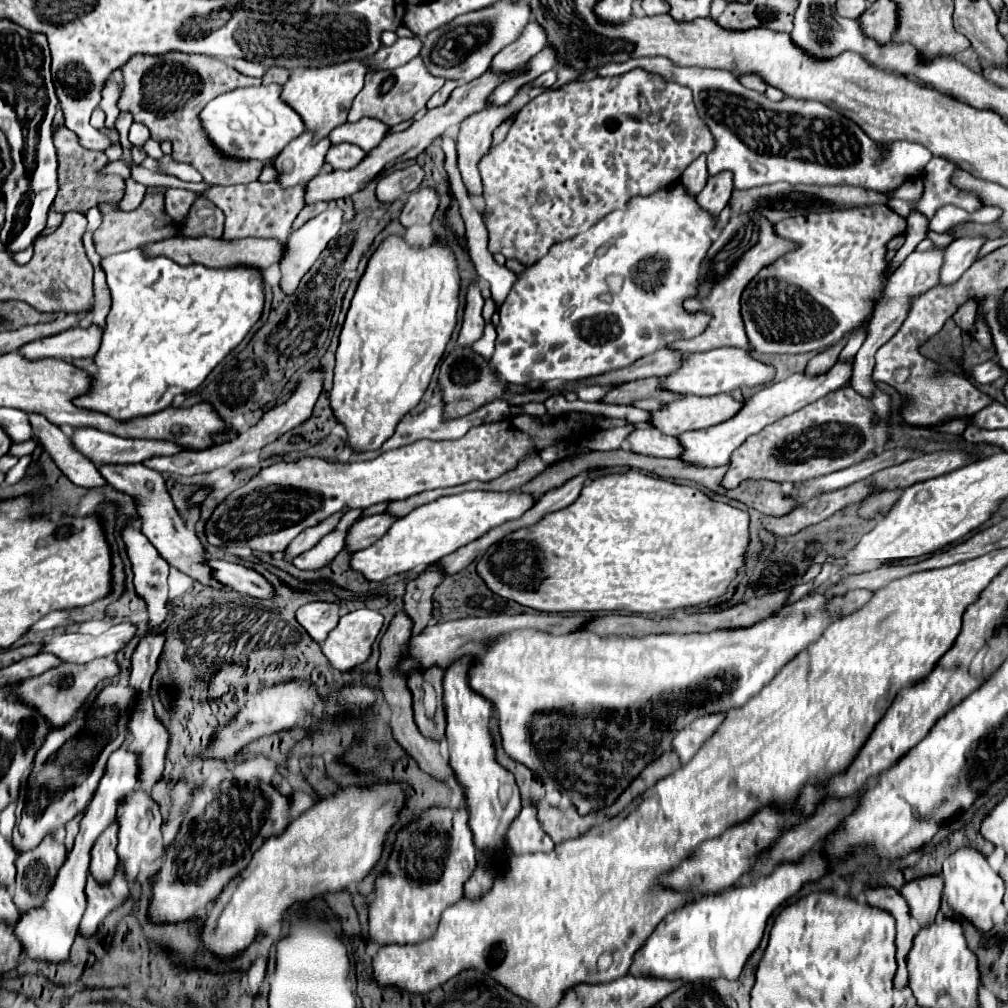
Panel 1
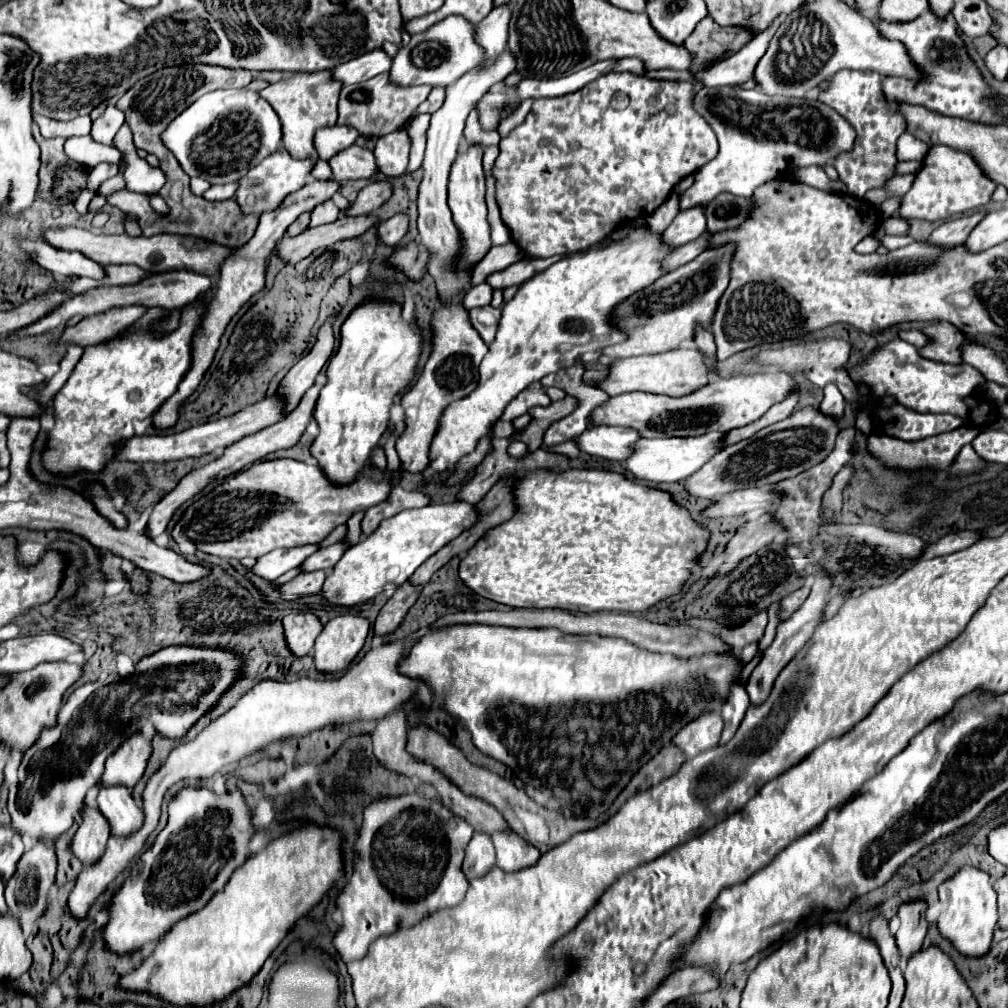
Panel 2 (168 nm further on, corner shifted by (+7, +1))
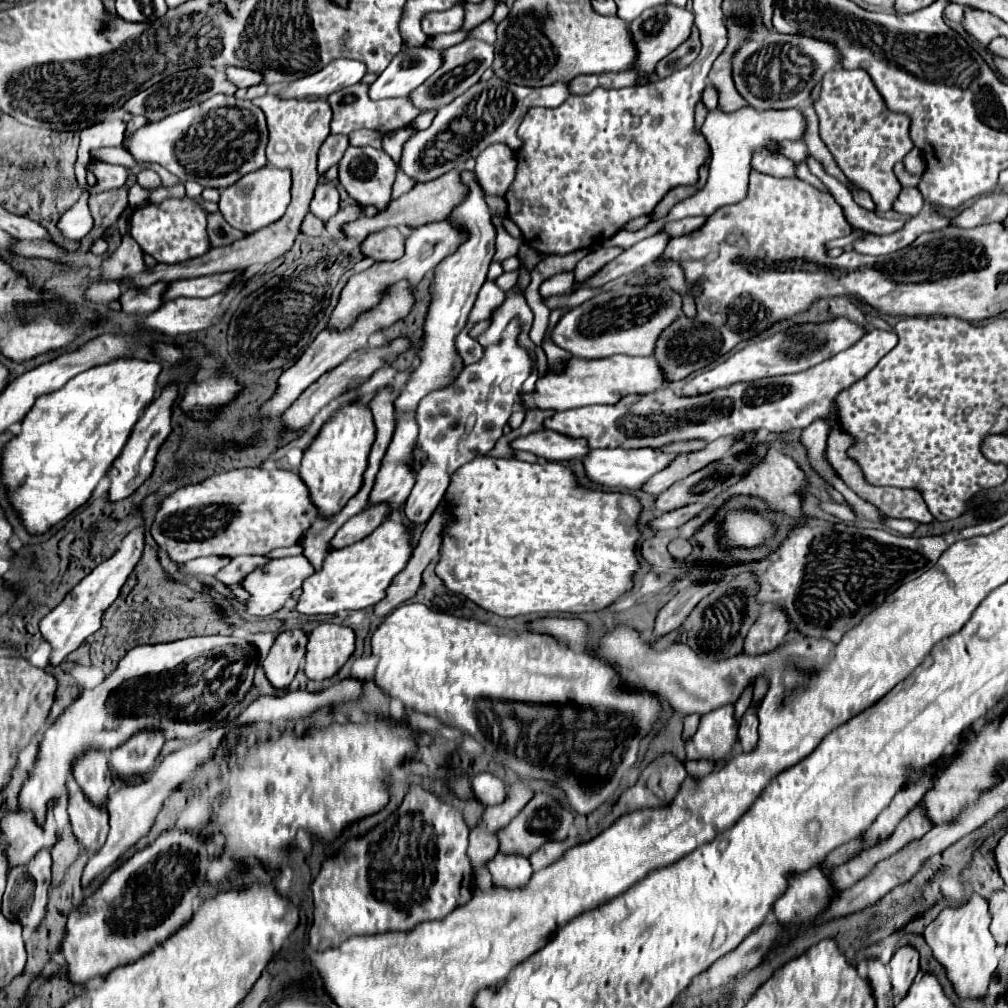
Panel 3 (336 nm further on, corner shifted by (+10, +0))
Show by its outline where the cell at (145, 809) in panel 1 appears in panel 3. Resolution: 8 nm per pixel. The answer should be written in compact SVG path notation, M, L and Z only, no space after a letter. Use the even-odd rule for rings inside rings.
M100 751L84 753L74 763L74 779L82 793L94 805L108 803L108 791L112 787L112 771L108 769L106 755Z

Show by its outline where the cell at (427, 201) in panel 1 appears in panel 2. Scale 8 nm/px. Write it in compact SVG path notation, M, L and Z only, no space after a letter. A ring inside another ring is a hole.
M397 214L377 226L377 236L385 246L397 246L401 238L407 234L407 228L407 214Z

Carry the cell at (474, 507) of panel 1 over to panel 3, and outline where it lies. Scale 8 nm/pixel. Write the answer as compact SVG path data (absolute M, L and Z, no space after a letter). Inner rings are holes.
M386 519L362 541L332 551L328 555L328 561L324 561L322 571L314 573L312 577L308 577L308 581L304 581L304 587L302 587L304 593L296 603L296 609L304 615L334 615L344 609L366 609L370 605L376 605L386 597L386 589L390 587L394 577L408 565L412 553L414 553L414 529L410 525L404 525L402 521Z

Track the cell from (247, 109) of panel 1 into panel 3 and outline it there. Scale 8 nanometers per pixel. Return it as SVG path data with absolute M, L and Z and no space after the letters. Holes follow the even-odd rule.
M220 93L200 105L168 115L158 123L140 127L124 145L138 163L152 161L180 177L182 183L196 181L202 187L222 191L240 177L266 165L268 127L264 111L252 105L252 101Z

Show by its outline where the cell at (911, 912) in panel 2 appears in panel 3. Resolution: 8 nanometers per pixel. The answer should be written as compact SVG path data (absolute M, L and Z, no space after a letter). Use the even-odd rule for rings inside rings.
M906 945L906 947L896 949L888 963L892 987L900 997L904 997L904 991L908 991L908 985L914 981L920 969L918 959L920 959L920 953L912 945Z

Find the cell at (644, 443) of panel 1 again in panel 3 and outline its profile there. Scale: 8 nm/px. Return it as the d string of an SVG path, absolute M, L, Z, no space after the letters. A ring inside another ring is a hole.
M540 431L532 433L528 437L520 437L512 441L514 449L530 451L538 457L544 457L548 461L568 461L568 459L582 459L590 453L588 441L574 439L556 431Z

